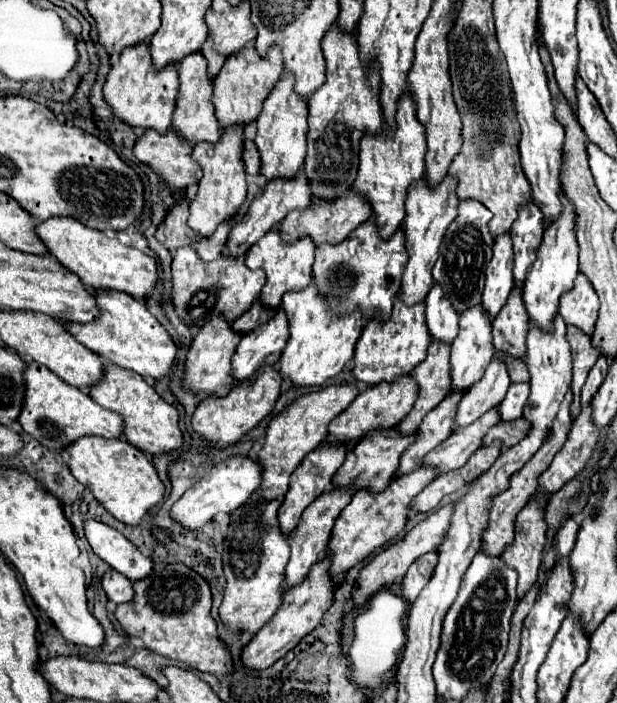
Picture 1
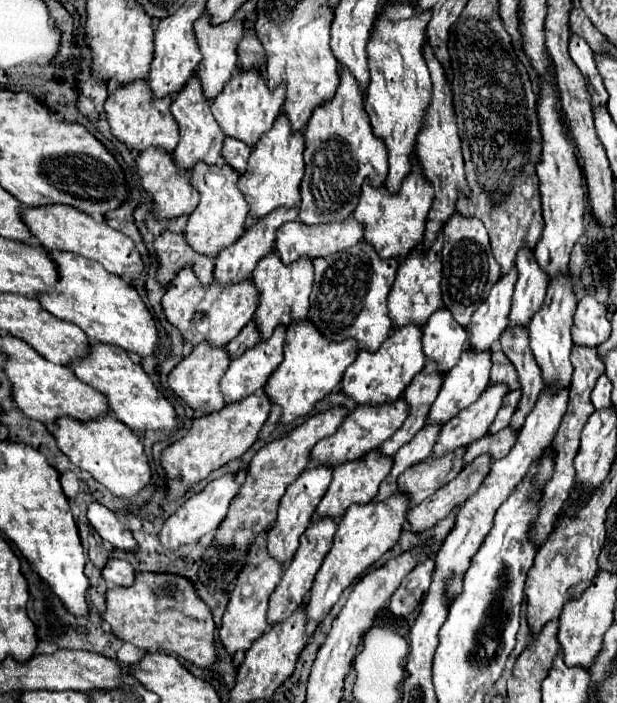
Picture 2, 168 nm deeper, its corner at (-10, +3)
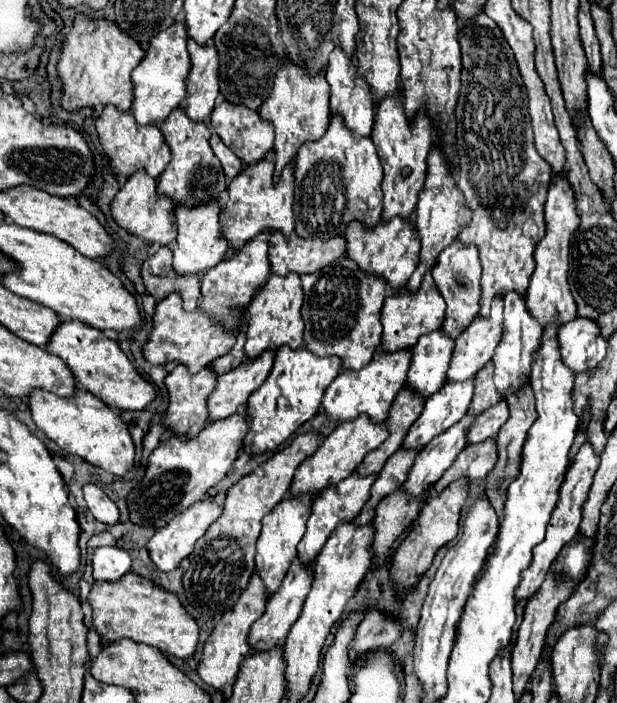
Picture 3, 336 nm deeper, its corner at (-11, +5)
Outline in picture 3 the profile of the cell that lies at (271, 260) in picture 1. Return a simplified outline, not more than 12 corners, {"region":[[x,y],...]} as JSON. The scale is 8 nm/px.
{"region":[[270,276],[248,308],[248,360],[302,348],[300,276]]}

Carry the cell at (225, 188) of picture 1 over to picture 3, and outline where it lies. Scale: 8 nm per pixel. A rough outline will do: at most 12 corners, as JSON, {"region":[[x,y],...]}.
{"region":[[220,204],[176,208],[174,272],[214,268],[228,250]]}

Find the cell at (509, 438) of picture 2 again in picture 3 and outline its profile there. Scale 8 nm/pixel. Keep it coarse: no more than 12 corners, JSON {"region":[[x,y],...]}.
{"region":[[496,442],[466,446],[434,484],[442,492],[460,478],[484,480],[496,464]]}

